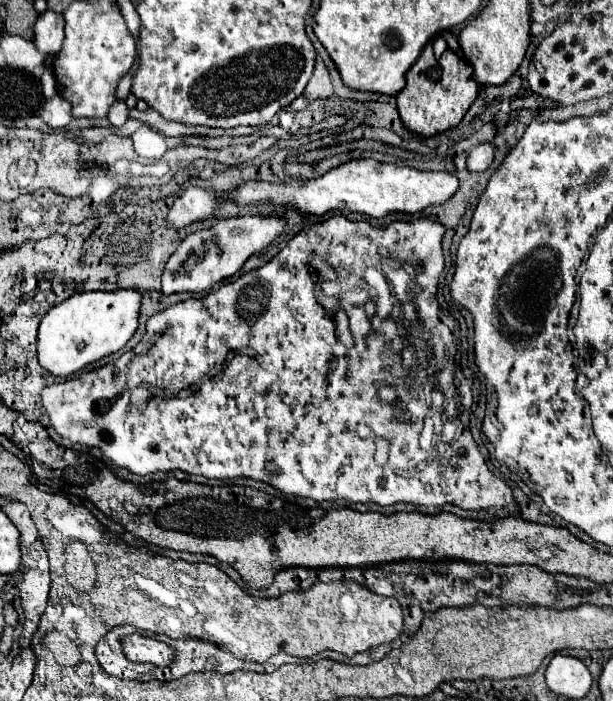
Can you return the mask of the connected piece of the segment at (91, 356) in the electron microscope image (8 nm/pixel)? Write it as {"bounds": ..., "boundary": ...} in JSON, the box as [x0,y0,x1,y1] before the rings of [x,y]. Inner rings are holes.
{"bounds":[38,288,142,376],"boundary":[[[120,288],[114,292],[78,292],[52,306],[40,322],[38,360],[54,376],[70,376],[96,360],[118,352],[136,332],[142,292]]]}

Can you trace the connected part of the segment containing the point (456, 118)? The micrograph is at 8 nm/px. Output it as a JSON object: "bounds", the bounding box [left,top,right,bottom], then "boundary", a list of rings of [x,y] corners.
{"bounds":[396,32,478,136],"boundary":[[[442,32],[440,36],[446,40],[446,52],[442,54],[442,58],[436,60],[430,46],[426,46],[414,66],[406,72],[406,86],[396,96],[398,112],[404,126],[420,136],[434,136],[458,126],[478,96],[474,68],[470,68],[470,62],[462,54],[456,36],[452,32]]]}

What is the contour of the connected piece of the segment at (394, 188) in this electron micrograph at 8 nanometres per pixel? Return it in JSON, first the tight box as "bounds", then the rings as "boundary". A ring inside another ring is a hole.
{"bounds":[236,160,458,218],"boundary":[[[350,160],[338,168],[328,170],[314,180],[296,180],[290,184],[258,184],[250,182],[236,190],[236,204],[252,204],[254,200],[274,202],[276,212],[286,212],[290,206],[304,214],[326,214],[330,210],[362,212],[370,218],[384,218],[390,212],[416,214],[432,204],[444,204],[458,190],[458,178],[448,172],[422,172],[408,166],[384,164],[376,160]]]}

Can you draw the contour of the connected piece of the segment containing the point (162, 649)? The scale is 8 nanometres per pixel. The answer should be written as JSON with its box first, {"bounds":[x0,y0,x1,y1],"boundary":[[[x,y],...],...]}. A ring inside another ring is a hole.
{"bounds":[122,632,176,666],"boundary":[[[138,632],[122,638],[122,652],[130,662],[150,662],[156,666],[170,666],[176,658],[176,650],[172,646]]]}

